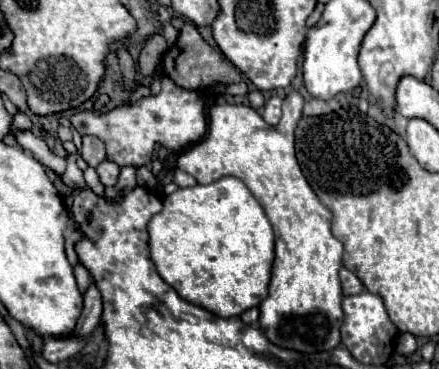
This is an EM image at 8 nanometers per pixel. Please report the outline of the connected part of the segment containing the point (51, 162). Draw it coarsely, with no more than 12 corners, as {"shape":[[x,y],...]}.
{"shape":[[31,132],[17,134],[19,142],[55,174],[63,174],[65,158],[55,156]]}

